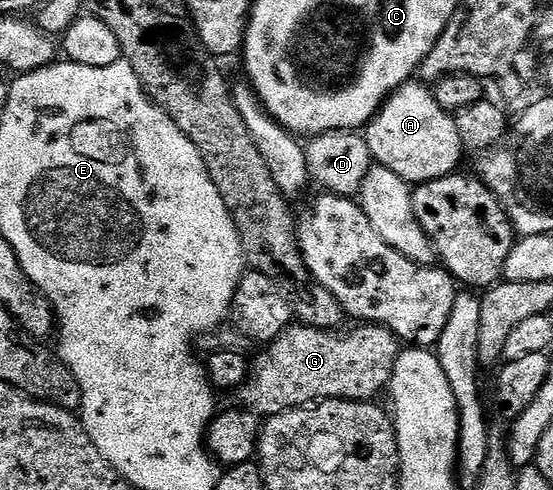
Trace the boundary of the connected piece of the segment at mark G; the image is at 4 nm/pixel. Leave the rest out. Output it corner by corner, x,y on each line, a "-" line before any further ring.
292,324
279,337
266,343
251,362
247,382
239,387
237,397
254,414
270,416
286,410
306,408
329,398
370,402
391,385
393,368
401,343
392,330
378,324
360,325
360,330
343,334

